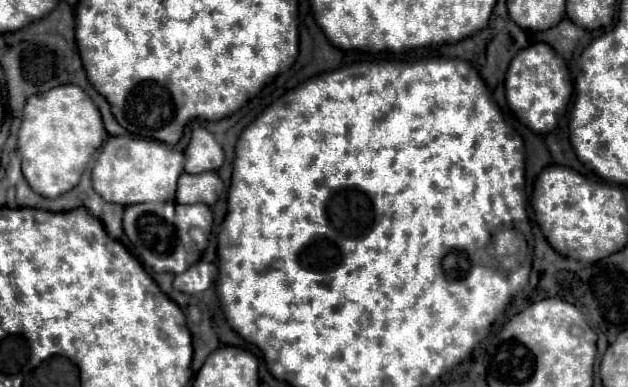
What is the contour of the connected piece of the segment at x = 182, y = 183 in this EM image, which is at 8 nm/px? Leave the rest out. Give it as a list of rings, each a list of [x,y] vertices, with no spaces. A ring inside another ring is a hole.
[[[183,173],[179,177],[177,203],[181,203],[181,205],[191,205],[191,203],[215,205],[215,201],[221,197],[223,189],[225,189],[223,181],[219,179],[217,173],[199,173],[199,175]]]

